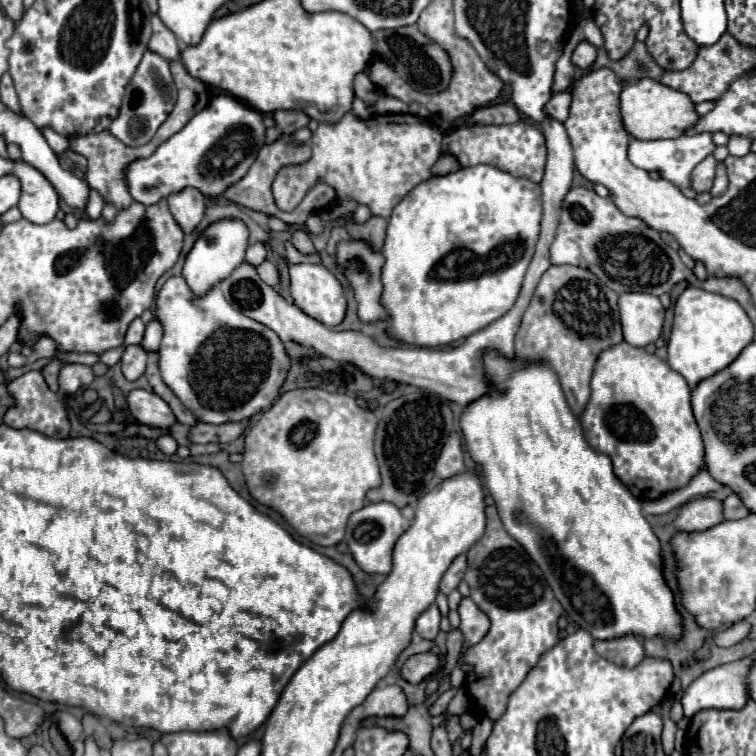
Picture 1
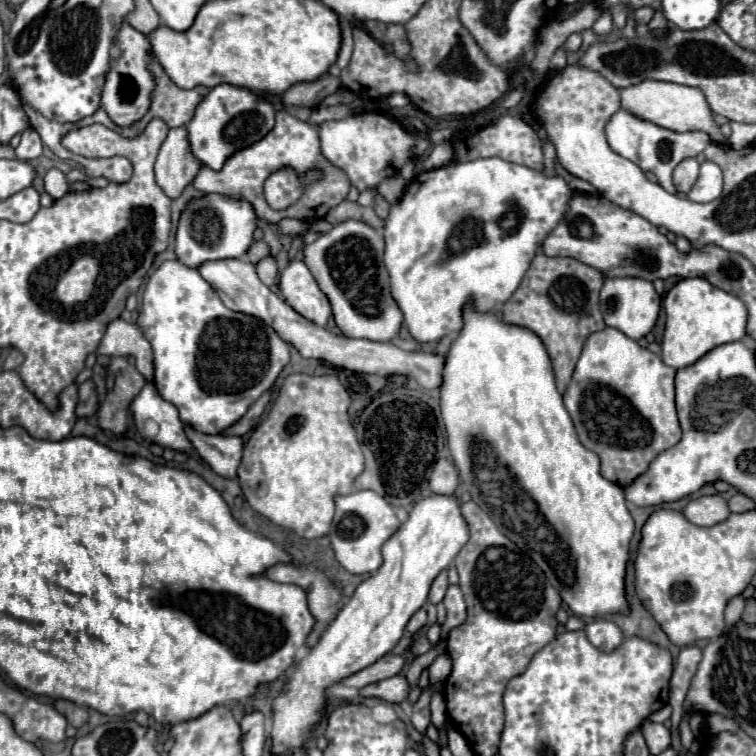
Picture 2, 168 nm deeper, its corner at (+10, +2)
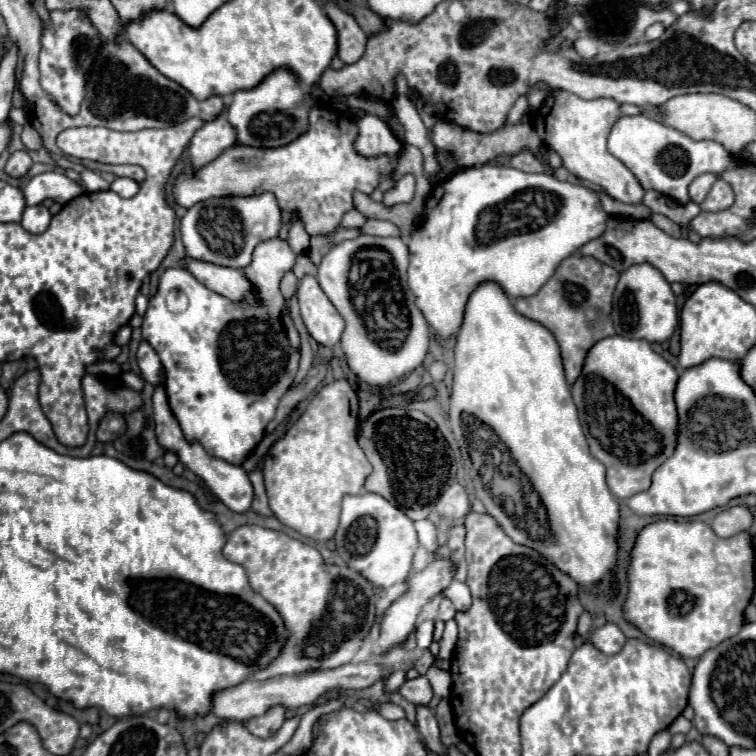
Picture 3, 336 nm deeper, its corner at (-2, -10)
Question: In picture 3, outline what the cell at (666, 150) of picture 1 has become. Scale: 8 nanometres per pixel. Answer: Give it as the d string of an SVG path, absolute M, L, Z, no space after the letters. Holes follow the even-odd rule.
M642 114L620 116L610 130L608 150L636 176L644 190L656 190L678 204L688 204L690 182L706 172L720 176L724 170L732 168L734 156L714 140L692 140L690 136L658 124Z

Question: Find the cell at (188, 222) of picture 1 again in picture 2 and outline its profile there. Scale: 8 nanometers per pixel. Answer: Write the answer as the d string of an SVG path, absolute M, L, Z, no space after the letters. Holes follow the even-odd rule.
M172 128L156 158L156 166L154 166L156 184L170 200L176 200L184 192L184 188L192 184L198 170L200 164L190 154L186 130Z

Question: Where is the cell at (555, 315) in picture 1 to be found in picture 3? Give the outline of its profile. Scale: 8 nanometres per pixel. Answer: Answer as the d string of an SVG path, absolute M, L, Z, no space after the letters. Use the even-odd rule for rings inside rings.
M572 254L558 266L554 276L534 296L514 300L514 306L520 314L544 324L556 336L562 350L566 380L570 386L580 376L586 352L594 346L594 342L614 334L610 312L618 276L620 274L616 268L608 268L608 264L592 260L592 256Z

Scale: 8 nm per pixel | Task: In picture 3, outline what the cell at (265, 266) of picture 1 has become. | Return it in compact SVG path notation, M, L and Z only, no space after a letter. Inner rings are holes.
M288 272L288 274L282 278L282 282L280 282L280 288L282 288L282 294L284 294L286 300L292 298L292 294L296 292L296 286L298 286L298 278L296 278L292 272Z

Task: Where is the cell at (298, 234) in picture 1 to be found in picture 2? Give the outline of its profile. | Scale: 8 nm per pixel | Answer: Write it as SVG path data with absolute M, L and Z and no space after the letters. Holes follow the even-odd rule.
M346 220L322 234L316 242L304 246L304 264L314 274L320 290L328 296L338 328L352 338L368 338L374 342L388 342L398 336L402 326L402 312L390 296L388 272L382 260L384 236L372 226Z

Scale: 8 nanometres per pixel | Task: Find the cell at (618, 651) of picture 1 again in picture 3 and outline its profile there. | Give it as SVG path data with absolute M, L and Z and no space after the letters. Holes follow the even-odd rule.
M606 622L600 628L590 628L588 642L604 654L616 654L616 652L622 650L622 646L626 642L626 636L622 634L622 630L616 624Z

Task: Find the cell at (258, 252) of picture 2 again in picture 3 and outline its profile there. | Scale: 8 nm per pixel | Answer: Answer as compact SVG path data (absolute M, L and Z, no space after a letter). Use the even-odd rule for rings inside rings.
M276 236L256 246L256 252L252 254L252 264L248 264L248 268L242 268L242 272L252 284L258 296L258 304L232 302L208 290L184 268L168 268L160 276L156 296L152 296L148 302L148 310L142 322L142 338L150 342L150 346L158 352L162 360L166 374L164 388L172 414L176 416L184 438L188 442L198 442L212 458L220 458L240 466L264 438L266 424L274 418L280 398L290 388L298 372L300 336L288 314L286 300L280 294L280 280L286 272L292 270L294 262L296 254L290 248L288 240Z

